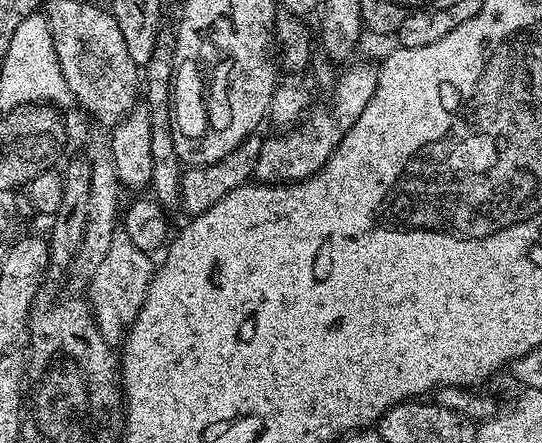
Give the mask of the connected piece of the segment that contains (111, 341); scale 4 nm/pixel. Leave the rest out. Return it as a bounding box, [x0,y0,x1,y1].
[86,233,154,345]

